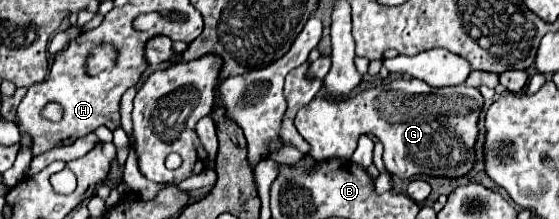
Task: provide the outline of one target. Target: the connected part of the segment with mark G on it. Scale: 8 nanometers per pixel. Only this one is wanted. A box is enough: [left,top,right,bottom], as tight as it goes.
[294,78,484,178]

